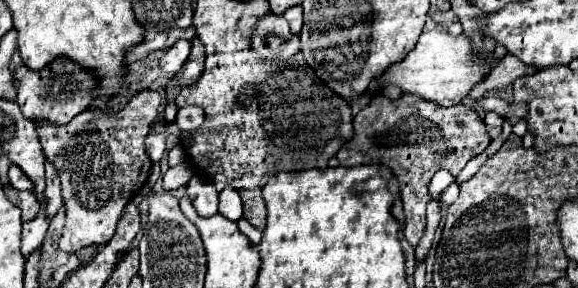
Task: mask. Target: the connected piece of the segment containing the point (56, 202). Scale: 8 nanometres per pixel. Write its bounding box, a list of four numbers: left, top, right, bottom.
[44,158,62,220]

